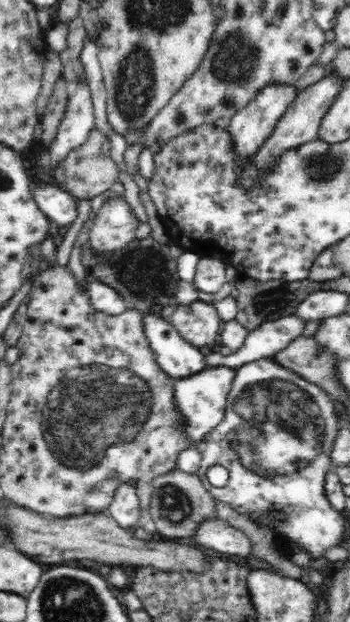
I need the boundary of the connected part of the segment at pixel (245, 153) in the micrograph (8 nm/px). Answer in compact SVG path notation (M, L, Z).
M270 83L262 88L262 91L252 102L249 102L242 110L238 110L232 116L230 125L227 126L233 139L237 157L241 157L241 159L253 156L261 148L288 107L296 100L298 93L296 87L289 85L289 83Z

